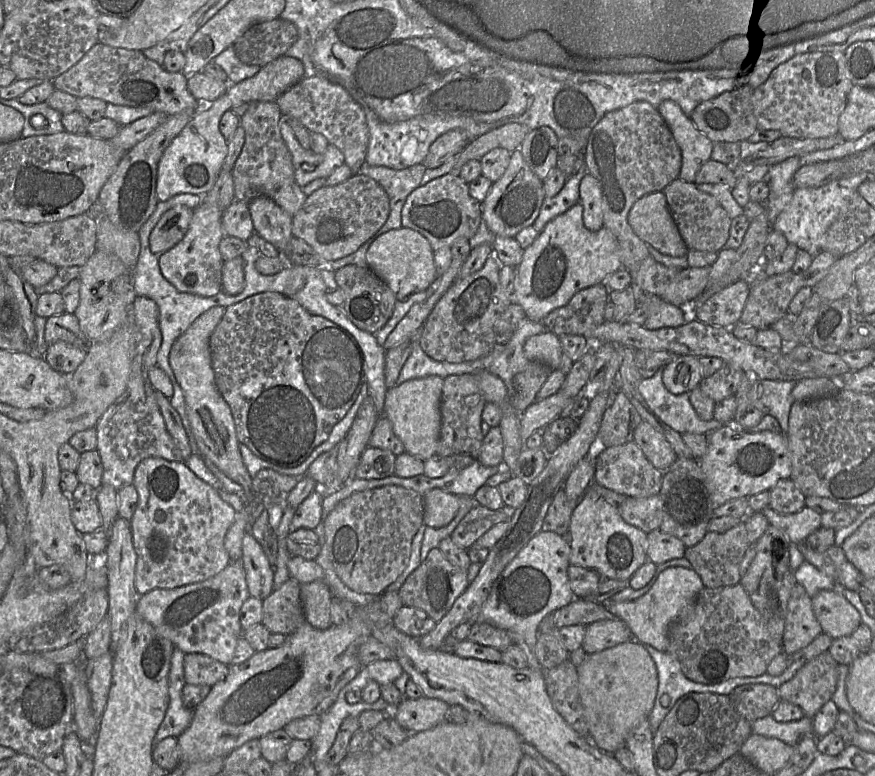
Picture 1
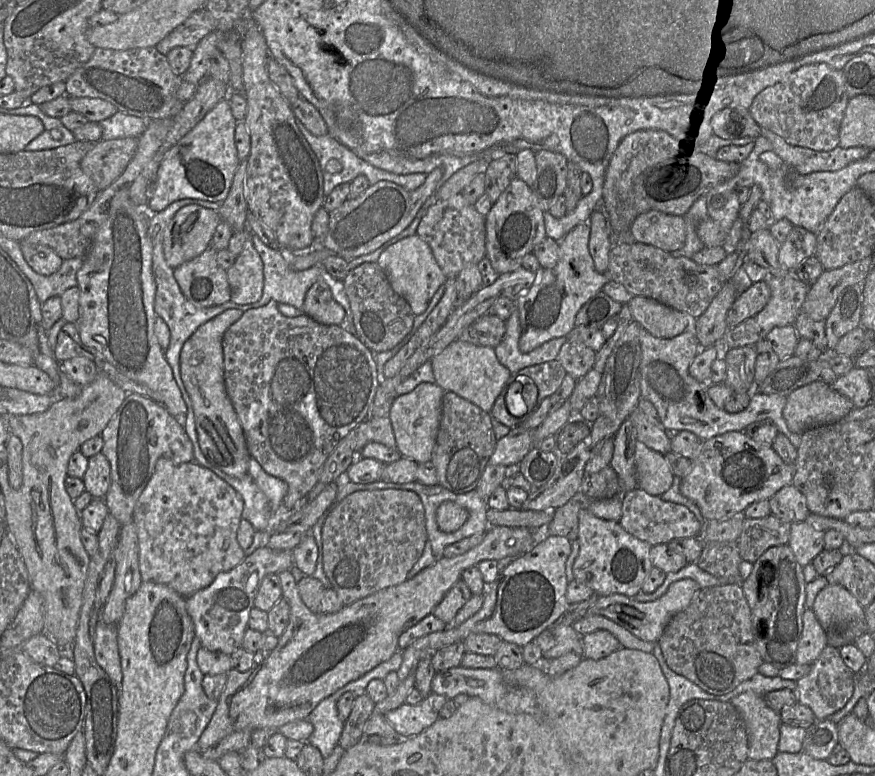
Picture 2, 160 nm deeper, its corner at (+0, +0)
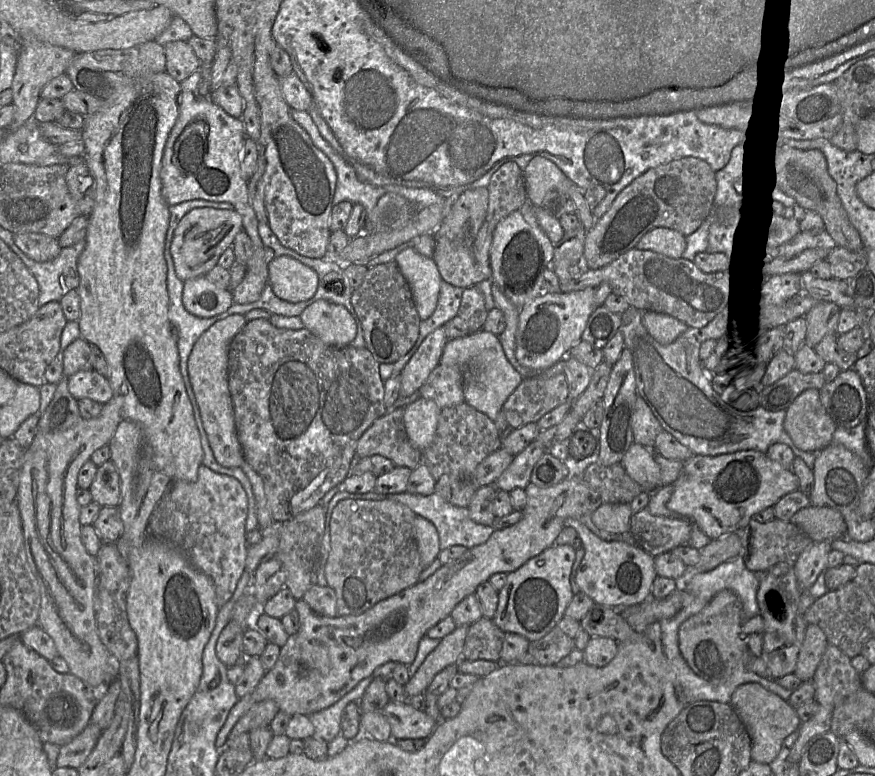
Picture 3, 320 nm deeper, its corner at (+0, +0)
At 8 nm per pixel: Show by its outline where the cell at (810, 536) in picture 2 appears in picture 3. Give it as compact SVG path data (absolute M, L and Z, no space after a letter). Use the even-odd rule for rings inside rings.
M812 541L794 562L794 572L803 592L808 591L827 569L827 556L830 550L830 542Z

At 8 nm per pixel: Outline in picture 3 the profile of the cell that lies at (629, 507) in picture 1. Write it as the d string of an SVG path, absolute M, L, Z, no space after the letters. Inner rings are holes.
M646 507L631 516L629 532L636 545L656 557L677 546L687 545L691 524L684 517L652 515Z

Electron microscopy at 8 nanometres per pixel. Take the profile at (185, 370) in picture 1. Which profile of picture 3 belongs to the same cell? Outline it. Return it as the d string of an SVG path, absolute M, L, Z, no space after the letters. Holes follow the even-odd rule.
M232 314L216 321L197 339L188 359L188 375L209 445L216 461L227 468L241 467L245 460L237 436L234 406L229 389L228 358L232 339L246 323L243 314Z

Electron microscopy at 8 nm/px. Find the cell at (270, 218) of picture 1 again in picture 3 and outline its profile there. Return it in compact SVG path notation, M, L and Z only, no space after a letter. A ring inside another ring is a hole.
M326 300L311 303L300 318L306 329L331 346L351 345L357 335L357 324L348 310Z

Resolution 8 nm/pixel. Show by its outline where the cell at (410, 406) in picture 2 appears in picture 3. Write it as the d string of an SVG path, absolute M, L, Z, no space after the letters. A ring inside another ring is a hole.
M419 397L404 408L404 424L413 447L421 452L432 443L436 433L441 408L430 399Z

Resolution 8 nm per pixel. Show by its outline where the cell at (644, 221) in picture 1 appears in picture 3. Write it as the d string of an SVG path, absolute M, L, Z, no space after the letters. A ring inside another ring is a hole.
M658 227L647 232L637 243L639 250L651 250L671 258L682 257L687 242L686 236L680 232Z

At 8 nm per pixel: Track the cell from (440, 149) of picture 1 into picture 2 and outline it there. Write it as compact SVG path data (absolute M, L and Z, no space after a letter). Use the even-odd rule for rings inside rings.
M442 168L433 169L427 174L423 185L413 191L390 181L370 184L360 195L348 198L329 212L328 230L320 245L334 251L347 262L375 251L412 223L425 202L435 193L442 174Z

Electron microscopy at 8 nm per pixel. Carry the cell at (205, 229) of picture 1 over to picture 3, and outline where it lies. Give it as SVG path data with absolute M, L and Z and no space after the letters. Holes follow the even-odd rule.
M206 276L184 281L182 301L188 312L201 318L219 315L234 303L231 290L217 287Z

